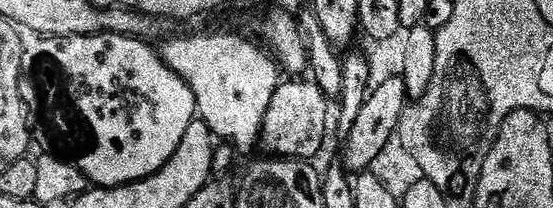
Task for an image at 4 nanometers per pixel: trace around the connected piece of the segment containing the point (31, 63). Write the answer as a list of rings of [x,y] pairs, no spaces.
[[[79,34],[73,38],[50,38],[47,36],[36,40],[36,43],[25,45],[24,55],[20,61],[21,71],[28,74],[34,81],[40,82],[45,78],[48,83],[45,84],[44,90],[48,93],[48,122],[52,125],[52,130],[56,133],[58,141],[64,145],[63,153],[67,161],[76,166],[83,172],[89,183],[96,188],[111,188],[113,186],[127,186],[129,182],[140,182],[144,178],[149,178],[151,174],[156,174],[174,156],[178,144],[182,144],[182,135],[186,128],[190,128],[192,122],[197,121],[198,111],[196,109],[196,97],[192,87],[186,80],[179,78],[164,59],[149,43],[138,38],[127,38],[117,34]]]

